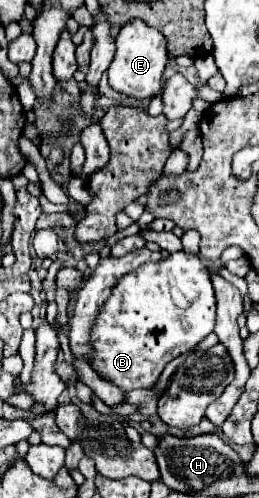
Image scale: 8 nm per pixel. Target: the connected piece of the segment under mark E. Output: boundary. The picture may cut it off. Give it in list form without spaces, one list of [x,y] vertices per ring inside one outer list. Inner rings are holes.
[[[134,20],[122,26],[116,38],[116,56],[108,68],[108,82],[116,92],[122,92],[136,100],[154,98],[162,94],[166,64],[168,64],[166,38],[158,34],[158,30],[154,30],[152,26]]]

